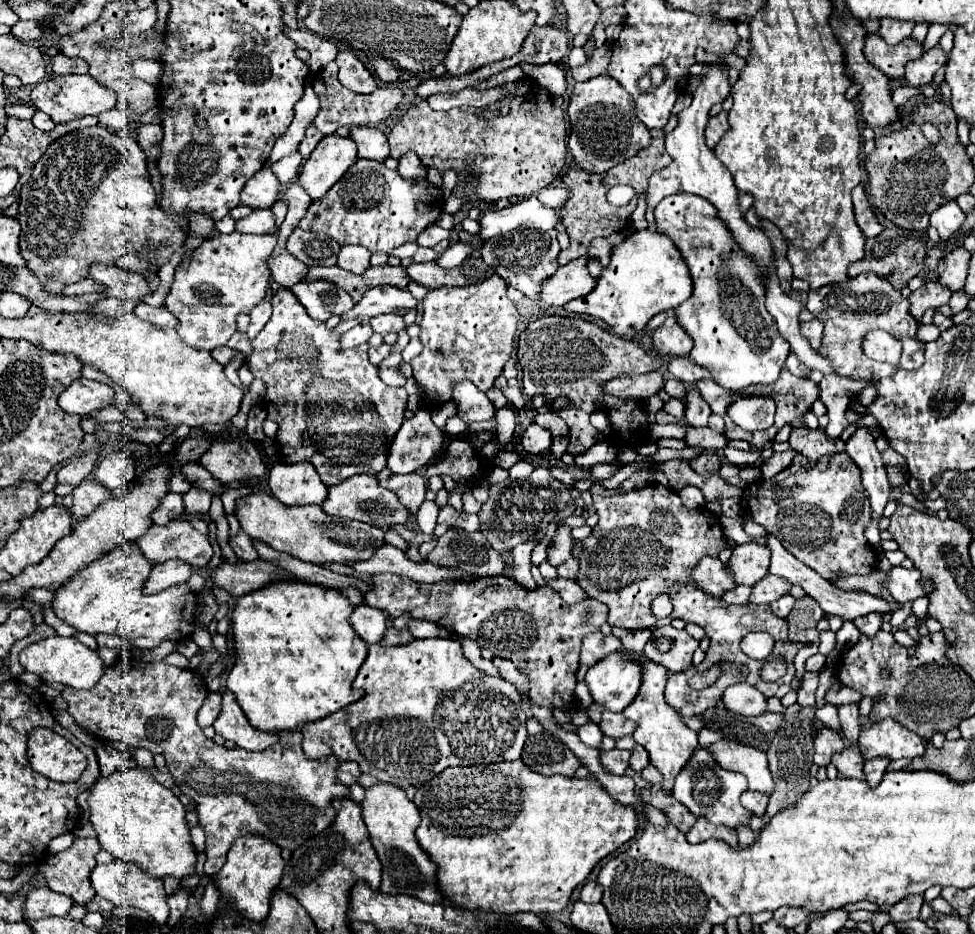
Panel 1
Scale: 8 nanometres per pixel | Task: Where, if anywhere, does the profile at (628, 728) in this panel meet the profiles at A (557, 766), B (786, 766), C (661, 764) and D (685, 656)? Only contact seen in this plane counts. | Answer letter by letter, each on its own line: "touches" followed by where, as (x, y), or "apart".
A: apart
B: apart
C: touches (630, 720)
D: apart

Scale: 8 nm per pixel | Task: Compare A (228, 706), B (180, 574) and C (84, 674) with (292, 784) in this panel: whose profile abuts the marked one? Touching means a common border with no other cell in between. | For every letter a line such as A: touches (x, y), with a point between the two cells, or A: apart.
A: touches (260, 750)
B: apart
C: touches (88, 688)

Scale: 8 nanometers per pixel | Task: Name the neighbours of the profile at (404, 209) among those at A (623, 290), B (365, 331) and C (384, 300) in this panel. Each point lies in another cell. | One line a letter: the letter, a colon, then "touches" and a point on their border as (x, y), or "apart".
A: apart
B: apart
C: apart

